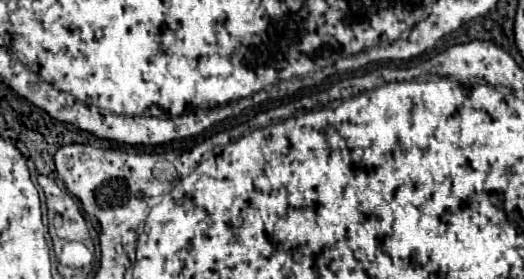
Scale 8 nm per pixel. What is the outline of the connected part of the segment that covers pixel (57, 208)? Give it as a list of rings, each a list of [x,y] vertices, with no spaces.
[[[38,175],[38,183],[46,195],[48,223],[50,223],[50,235],[54,241],[54,253],[60,255],[64,243],[68,243],[68,241],[82,241],[82,243],[88,241],[86,243],[88,249],[94,249],[86,221],[84,221],[78,205],[74,203],[72,195],[62,191],[52,177]]]

